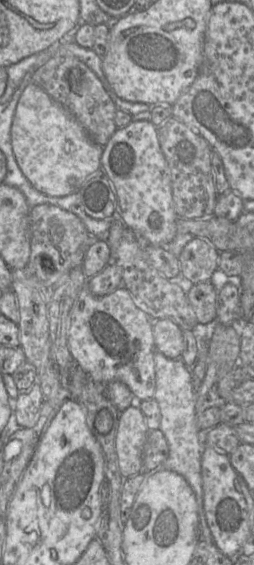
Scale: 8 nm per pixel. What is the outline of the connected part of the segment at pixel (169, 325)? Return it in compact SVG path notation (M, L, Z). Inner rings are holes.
M169 319L153 320L155 349L169 359L180 359L184 347L182 329Z

